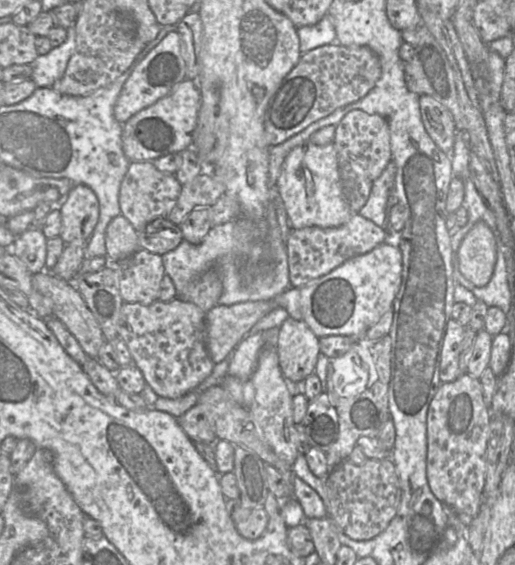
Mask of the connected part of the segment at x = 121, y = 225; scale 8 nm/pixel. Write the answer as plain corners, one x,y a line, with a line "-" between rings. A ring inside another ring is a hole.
123,215
116,216
108,224
105,248
110,264
123,261
140,249
137,233

